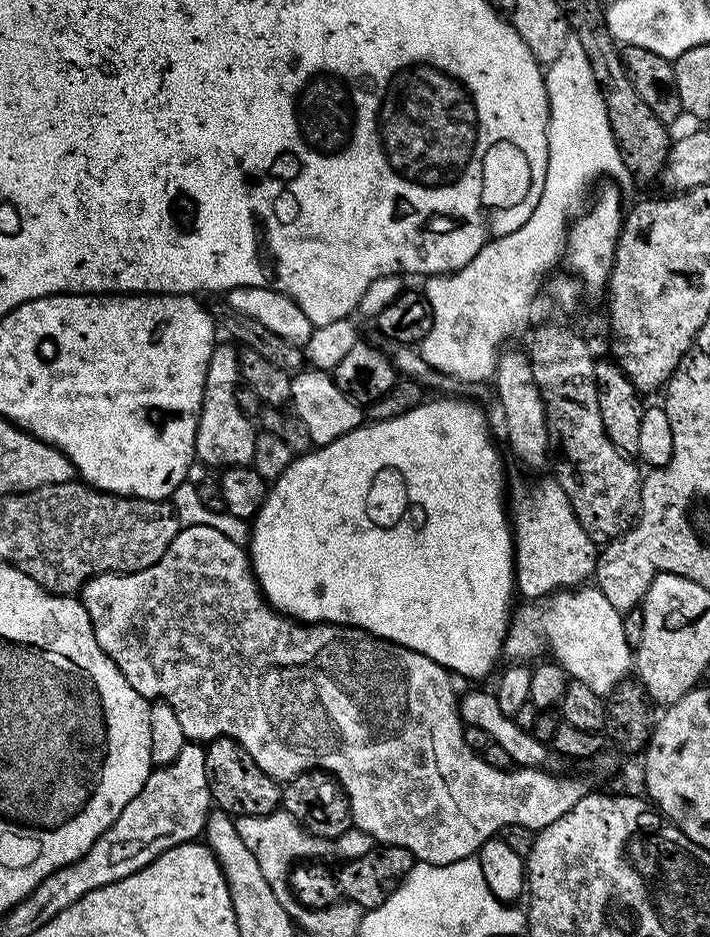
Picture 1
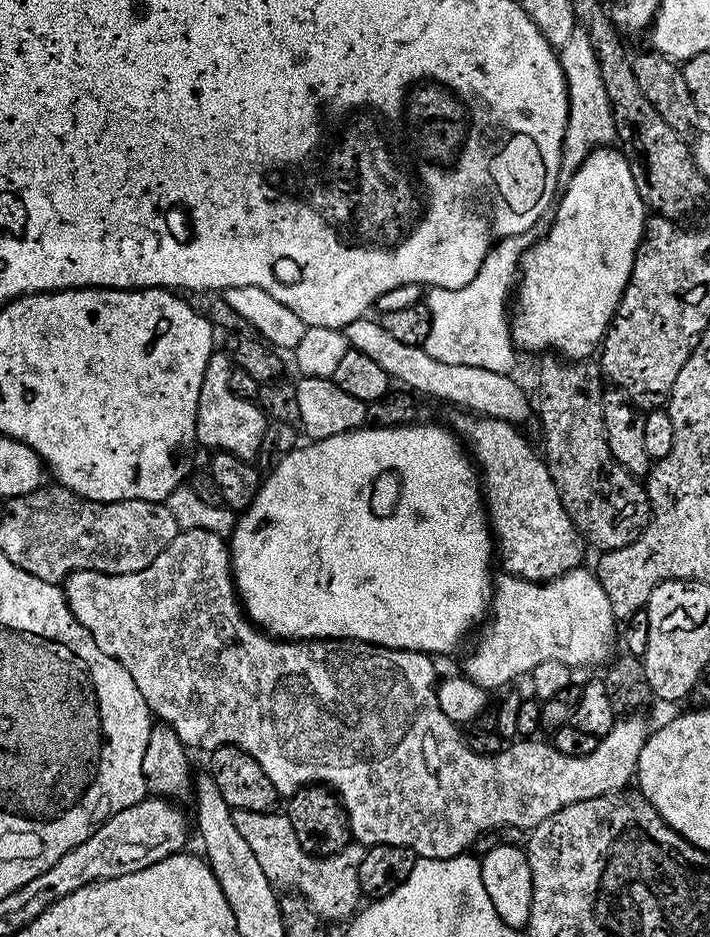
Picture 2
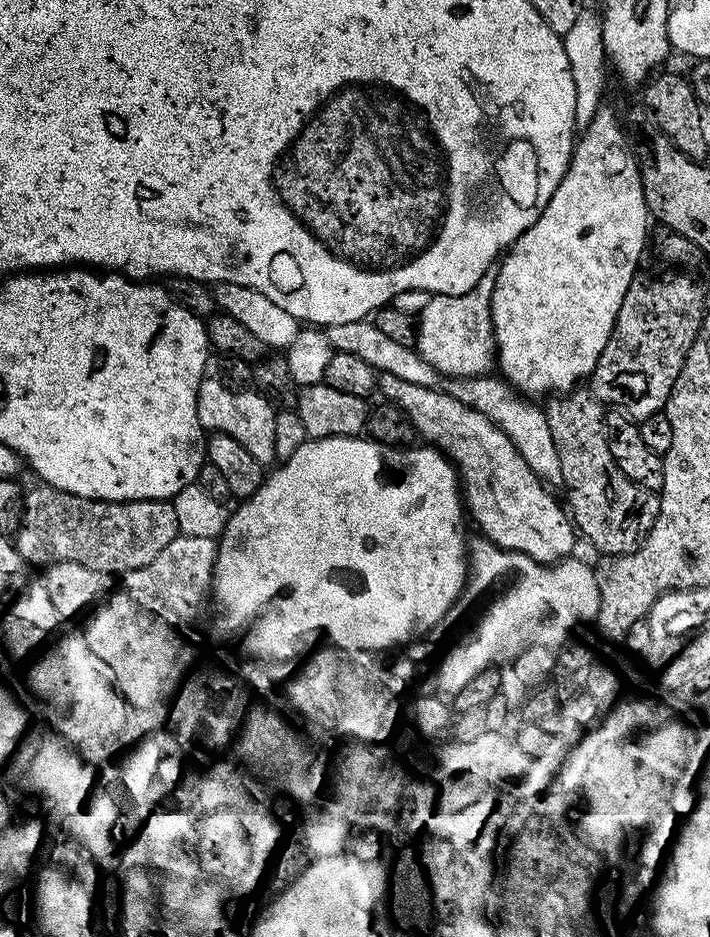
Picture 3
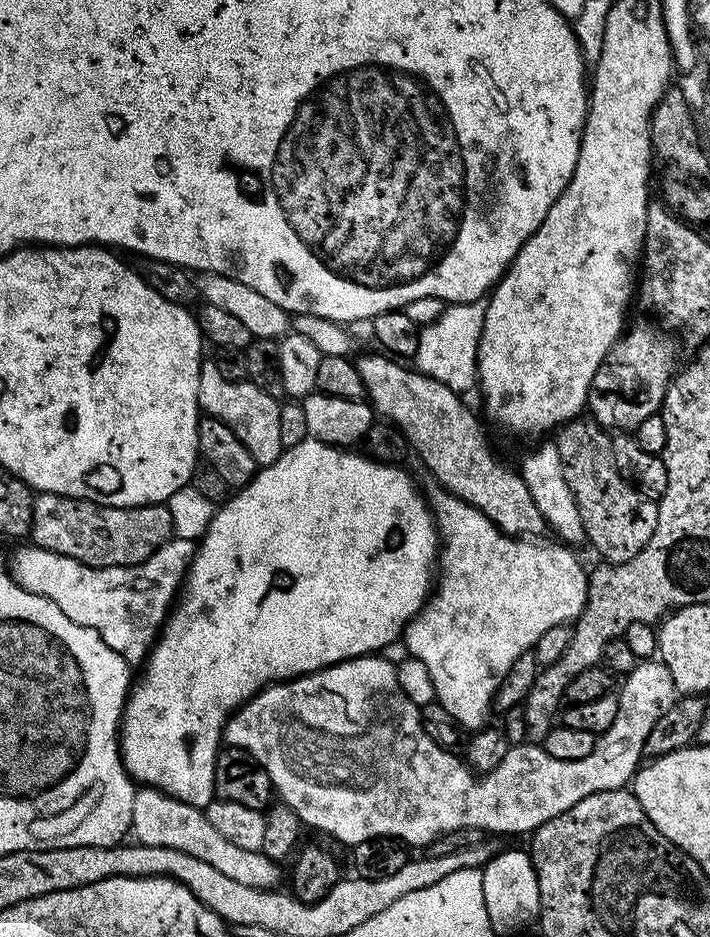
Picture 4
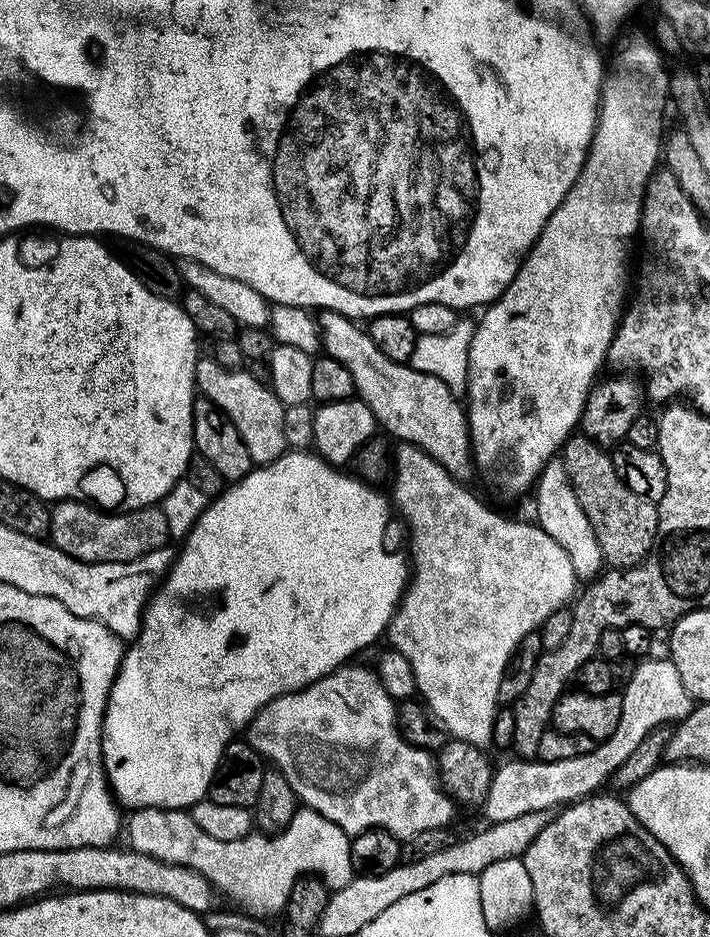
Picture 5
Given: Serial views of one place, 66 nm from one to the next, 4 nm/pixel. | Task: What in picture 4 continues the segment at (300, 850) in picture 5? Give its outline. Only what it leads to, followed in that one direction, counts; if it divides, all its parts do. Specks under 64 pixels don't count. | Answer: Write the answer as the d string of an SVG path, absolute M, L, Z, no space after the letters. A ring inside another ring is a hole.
M142 786L136 791L133 811L130 832L137 843L180 850L251 888L271 889L277 885L275 883L280 878L281 867L261 851L242 850L222 838L218 830L210 826L201 809L167 796L160 789Z

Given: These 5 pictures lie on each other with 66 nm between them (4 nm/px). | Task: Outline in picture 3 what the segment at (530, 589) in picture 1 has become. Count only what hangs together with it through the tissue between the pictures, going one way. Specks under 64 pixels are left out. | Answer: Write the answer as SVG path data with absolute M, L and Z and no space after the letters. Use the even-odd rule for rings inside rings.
M390 373L379 377L378 392L387 403L396 404L408 415L425 445L437 448L452 461L460 477L467 515L484 531L483 539L526 554L540 564L554 564L575 553L572 551L578 532L565 505L548 493L549 485L526 466L526 458L518 454L514 442L486 414L478 414L474 406L458 402L440 388L414 386L414 382Z

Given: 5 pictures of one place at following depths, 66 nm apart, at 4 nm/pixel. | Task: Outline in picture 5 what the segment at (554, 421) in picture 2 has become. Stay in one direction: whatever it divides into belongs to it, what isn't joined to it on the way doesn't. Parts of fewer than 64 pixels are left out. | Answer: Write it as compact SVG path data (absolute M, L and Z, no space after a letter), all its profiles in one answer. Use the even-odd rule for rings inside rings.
M569 436L562 449L562 459L566 474L570 474L570 486L574 486L574 494L578 494L590 526L594 526L594 538L598 538L605 565L612 570L623 570L643 564L657 543L656 527L660 521L657 505L638 498L638 494L618 478L611 455L588 436Z

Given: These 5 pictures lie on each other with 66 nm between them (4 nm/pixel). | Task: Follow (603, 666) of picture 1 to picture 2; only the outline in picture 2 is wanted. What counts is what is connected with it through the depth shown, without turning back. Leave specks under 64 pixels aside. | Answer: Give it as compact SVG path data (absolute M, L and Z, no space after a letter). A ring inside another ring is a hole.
M581 566L558 578L543 582L523 580L521 576L509 574L495 577L494 591L490 597L492 618L488 630L483 634L472 657L466 662L464 672L468 679L492 692L495 688L506 685L522 673L525 675L531 672L534 666L548 660L560 659L573 670L579 670L583 664L603 665L609 659L608 651L612 648L612 635L616 632L618 621L612 614L610 598L600 584L600 579L596 577L595 571L588 569L587 572L586 568Z

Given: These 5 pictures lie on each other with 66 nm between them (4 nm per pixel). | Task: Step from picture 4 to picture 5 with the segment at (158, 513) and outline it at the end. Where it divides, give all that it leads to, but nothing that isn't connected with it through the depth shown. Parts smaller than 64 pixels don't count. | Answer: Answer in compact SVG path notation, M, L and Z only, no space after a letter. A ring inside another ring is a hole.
M58 500L51 505L48 513L50 526L47 539L55 548L78 558L82 562L101 564L102 562L134 562L154 550L165 547L170 537L166 530L166 514L158 506L135 508L132 512L105 512L82 500Z

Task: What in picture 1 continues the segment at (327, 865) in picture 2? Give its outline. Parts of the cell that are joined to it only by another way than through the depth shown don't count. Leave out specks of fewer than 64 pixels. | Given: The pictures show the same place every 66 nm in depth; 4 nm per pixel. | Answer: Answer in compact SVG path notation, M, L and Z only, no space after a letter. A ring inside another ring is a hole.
M283 810L279 812L271 812L269 816L238 816L235 817L235 823L238 834L242 838L242 842L246 844L247 849L254 854L255 861L258 862L259 869L262 870L263 877L270 882L270 887L274 890L274 894L278 894L278 902L282 902L285 906L293 903L294 897L290 887L290 869L297 863L298 858L303 852L313 852L313 857L324 858L320 856L344 856L343 858L355 858L365 852L371 852L374 847L374 841L371 836L367 836L365 832L359 830L351 830L342 834L336 839L324 839L309 835L305 831L303 825L295 820L288 812Z

